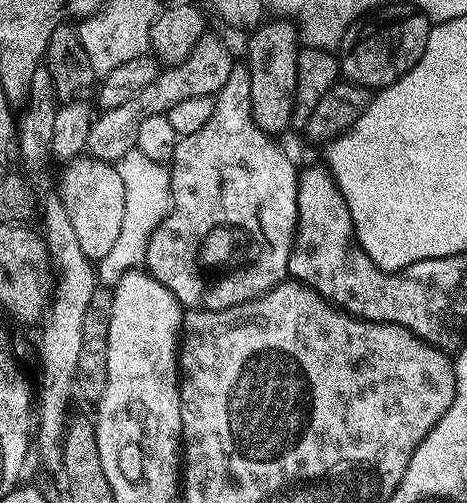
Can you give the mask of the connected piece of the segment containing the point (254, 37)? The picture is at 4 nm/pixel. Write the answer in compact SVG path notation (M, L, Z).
M288 21L262 22L248 36L249 71L251 81L249 104L253 124L270 137L277 137L280 131L290 129L293 122L293 98L296 95L296 65L299 50L299 36L296 27Z

